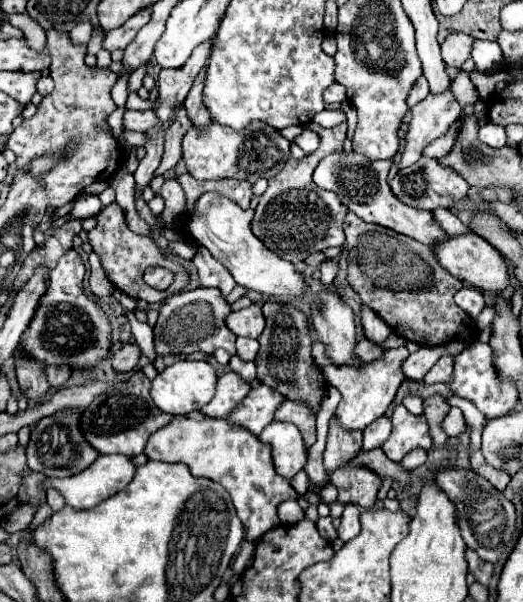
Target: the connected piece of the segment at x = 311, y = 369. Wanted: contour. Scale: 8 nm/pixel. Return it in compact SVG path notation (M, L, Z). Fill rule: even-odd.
M259 301L257 303L265 315L265 331L259 335L261 349L255 357L257 379L271 389L279 391L287 401L297 401L309 405L313 413L319 411L323 393L327 389L327 381L321 373L321 367L315 365L311 347L313 339L309 333L309 317L297 309L293 303L275 303L275 301Z

